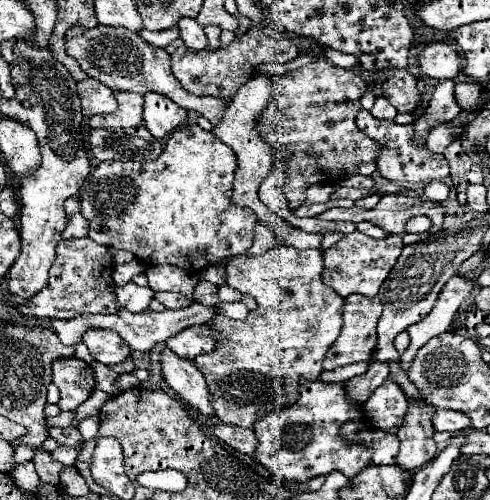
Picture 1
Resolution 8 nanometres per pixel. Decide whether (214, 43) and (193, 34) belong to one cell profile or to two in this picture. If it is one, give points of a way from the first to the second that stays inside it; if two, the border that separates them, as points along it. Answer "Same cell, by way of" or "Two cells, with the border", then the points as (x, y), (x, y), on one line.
Two cells, with the border (204, 28), (204, 32), (207, 34), (206, 49)

